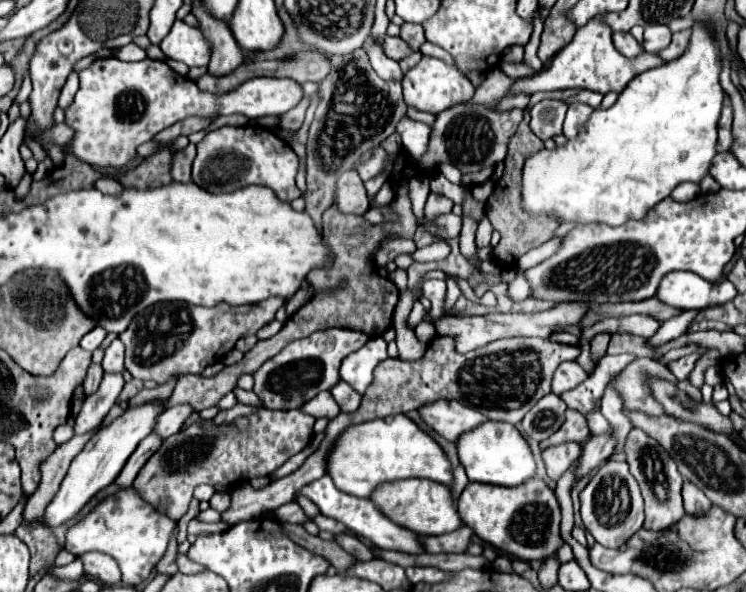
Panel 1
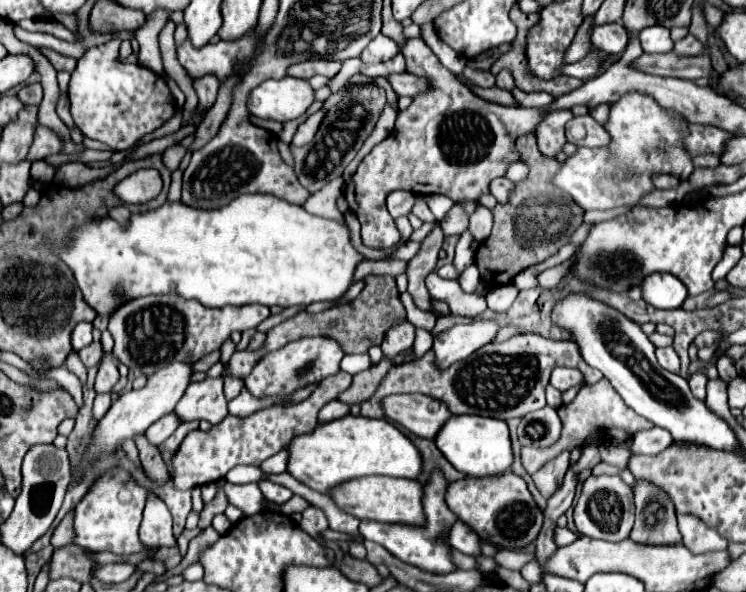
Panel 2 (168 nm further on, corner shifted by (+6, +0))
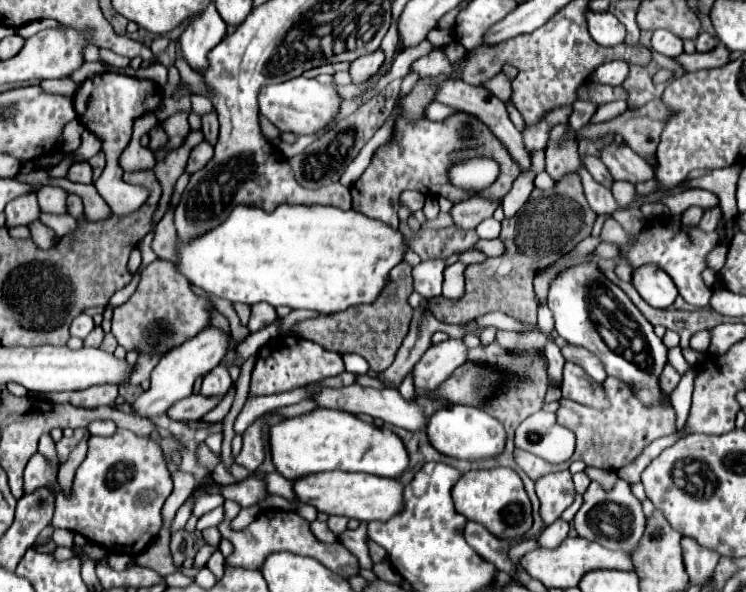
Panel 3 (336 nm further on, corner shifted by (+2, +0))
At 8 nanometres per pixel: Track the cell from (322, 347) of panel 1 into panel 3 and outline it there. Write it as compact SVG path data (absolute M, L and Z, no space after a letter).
M280 335L276 339L268 341L258 351L248 397L292 391L292 389L304 387L308 383L318 383L322 379L340 375L342 371L344 371L344 363L342 363L342 357L338 353L324 349L314 341L306 341L306 339L300 339L294 335Z

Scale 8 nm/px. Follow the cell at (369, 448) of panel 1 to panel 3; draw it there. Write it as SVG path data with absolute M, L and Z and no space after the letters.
M314 409L304 415L284 419L284 423L278 423L276 427L270 427L270 455L276 471L284 475L286 479L298 479L310 473L322 473L322 471L360 471L370 473L378 477L398 477L408 467L408 453L398 435L394 435L386 427L376 427L372 423L364 423L352 413L336 411L336 409Z

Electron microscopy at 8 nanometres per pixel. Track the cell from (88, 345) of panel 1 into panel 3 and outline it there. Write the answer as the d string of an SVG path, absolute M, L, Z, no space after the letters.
M82 313L82 315L78 315L78 317L72 321L72 325L70 325L70 335L72 335L72 337L80 337L80 339L84 339L92 329L94 329L94 321L92 321L92 317Z

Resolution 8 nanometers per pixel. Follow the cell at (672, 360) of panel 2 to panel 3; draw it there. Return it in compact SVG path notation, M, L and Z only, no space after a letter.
M668 363L668 365L664 367L662 375L660 375L660 387L662 387L662 391L672 391L672 389L678 385L678 381L680 381L680 375L678 375L676 369Z

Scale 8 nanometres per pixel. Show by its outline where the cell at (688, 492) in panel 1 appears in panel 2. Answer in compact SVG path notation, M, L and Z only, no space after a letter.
M678 515L678 529L682 533L684 545L692 553L706 553L728 547L728 541L720 537L714 527L708 527L702 519L696 519L696 515Z

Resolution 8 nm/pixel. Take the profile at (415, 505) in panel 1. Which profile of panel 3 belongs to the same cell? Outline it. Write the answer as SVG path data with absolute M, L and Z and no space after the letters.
M324 471L292 481L294 497L300 503L312 505L326 515L346 515L358 521L386 521L402 509L402 485L396 479L380 479L376 475L352 475L344 471Z

